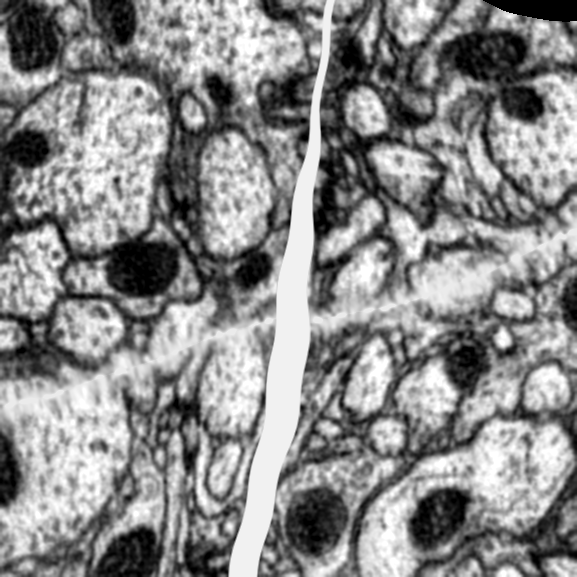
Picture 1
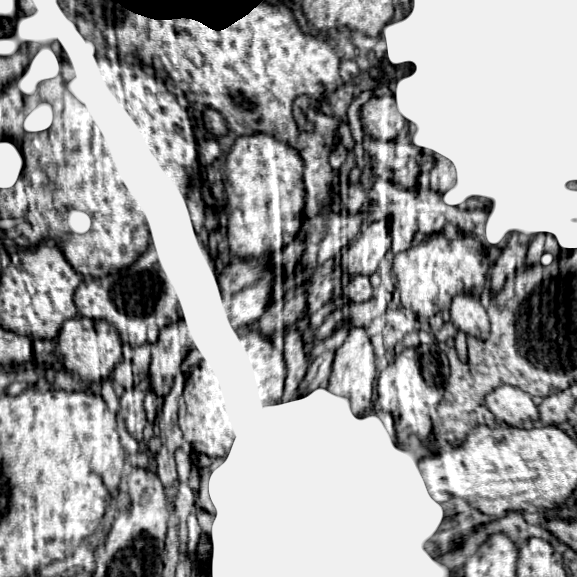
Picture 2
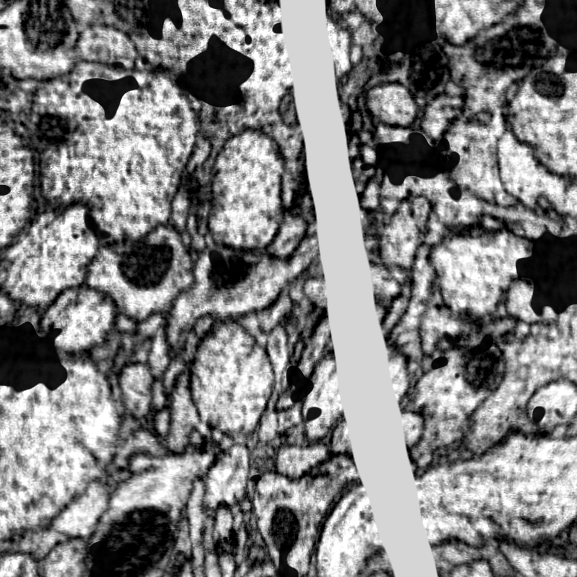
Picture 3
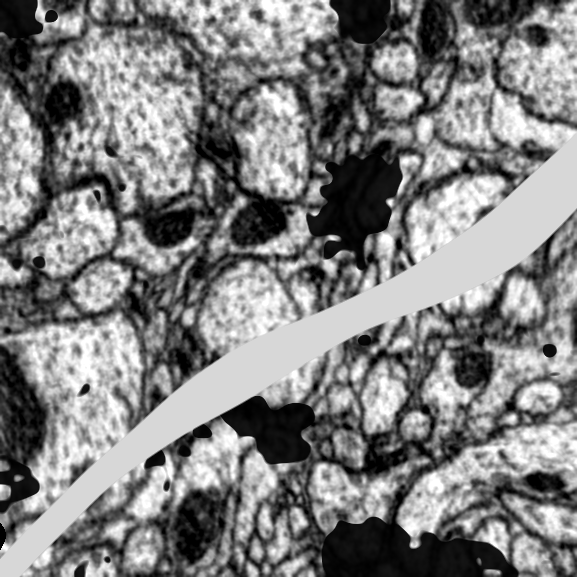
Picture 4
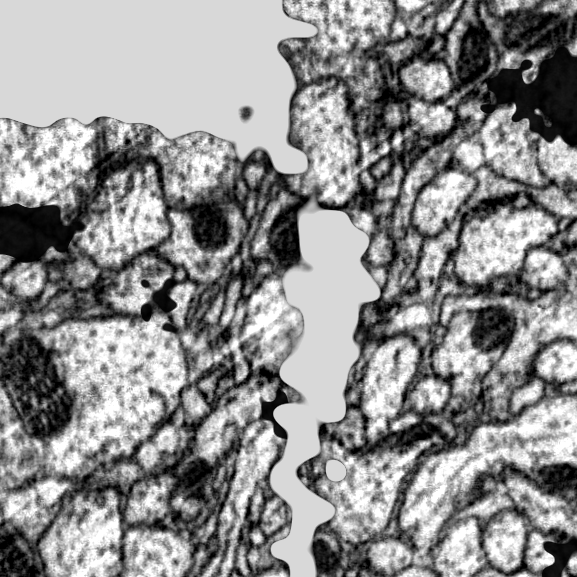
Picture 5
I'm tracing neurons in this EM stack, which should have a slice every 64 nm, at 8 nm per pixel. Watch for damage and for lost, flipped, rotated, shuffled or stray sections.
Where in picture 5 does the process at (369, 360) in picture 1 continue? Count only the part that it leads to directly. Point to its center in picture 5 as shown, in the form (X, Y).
(392, 369)

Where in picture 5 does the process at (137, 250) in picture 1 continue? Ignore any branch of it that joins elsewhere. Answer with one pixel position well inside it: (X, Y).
(203, 243)

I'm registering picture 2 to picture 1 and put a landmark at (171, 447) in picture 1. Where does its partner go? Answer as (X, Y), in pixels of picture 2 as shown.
(163, 464)

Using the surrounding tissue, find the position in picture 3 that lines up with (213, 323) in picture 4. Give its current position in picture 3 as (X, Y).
(203, 391)

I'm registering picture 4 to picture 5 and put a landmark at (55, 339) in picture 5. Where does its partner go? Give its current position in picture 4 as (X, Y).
(19, 344)

